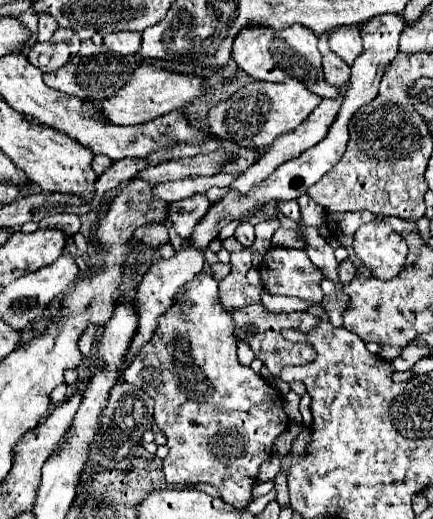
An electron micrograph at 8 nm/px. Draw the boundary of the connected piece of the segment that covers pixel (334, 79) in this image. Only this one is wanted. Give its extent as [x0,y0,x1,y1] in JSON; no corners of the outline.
[318,33,350,87]

